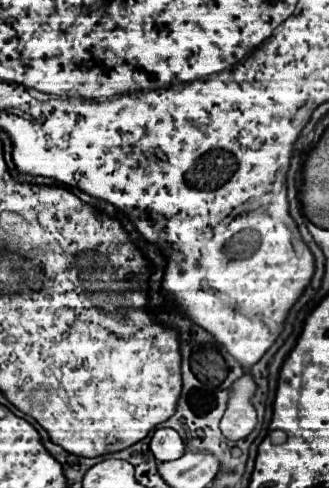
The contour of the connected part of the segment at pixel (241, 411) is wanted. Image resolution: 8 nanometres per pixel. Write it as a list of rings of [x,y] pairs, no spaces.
[[[244,374],[232,388],[230,404],[222,416],[220,428],[228,440],[244,440],[256,428],[256,410],[250,402],[256,384],[250,374]]]

